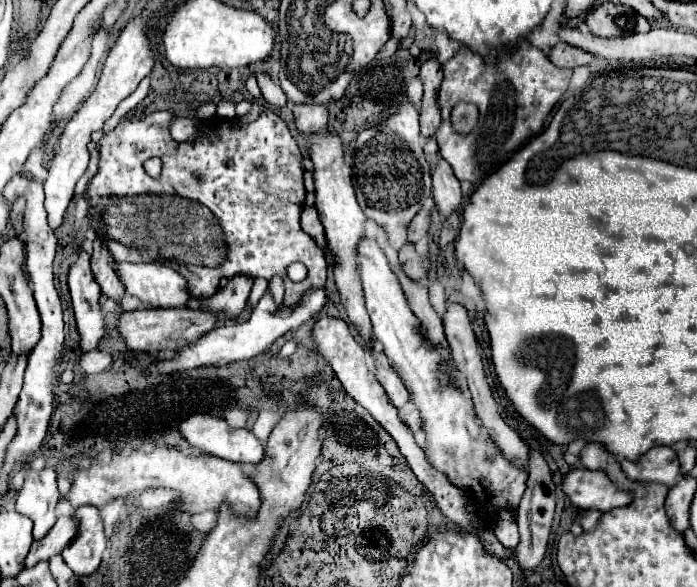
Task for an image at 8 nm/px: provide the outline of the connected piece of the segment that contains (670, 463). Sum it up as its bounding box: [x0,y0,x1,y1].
[622,446,680,486]

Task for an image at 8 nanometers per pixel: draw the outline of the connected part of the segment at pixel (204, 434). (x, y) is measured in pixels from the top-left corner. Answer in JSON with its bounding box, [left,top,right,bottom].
[178,414,264,464]

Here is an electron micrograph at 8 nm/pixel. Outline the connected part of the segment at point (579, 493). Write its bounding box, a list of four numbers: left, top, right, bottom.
[562,468,634,512]

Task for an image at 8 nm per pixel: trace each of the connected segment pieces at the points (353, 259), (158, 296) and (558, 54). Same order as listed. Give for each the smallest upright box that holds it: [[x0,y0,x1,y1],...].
[[308,132,374,350],[114,262,192,308],[548,42,594,68]]

